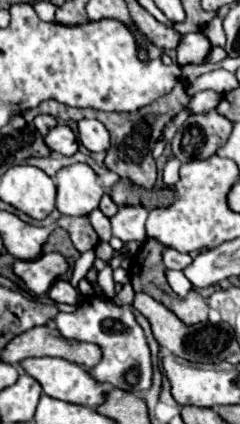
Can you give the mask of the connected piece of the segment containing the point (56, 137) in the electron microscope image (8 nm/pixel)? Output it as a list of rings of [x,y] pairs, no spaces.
[[[62,124],[62,126],[56,126],[48,132],[48,136],[44,138],[46,146],[52,150],[52,152],[60,152],[64,156],[72,156],[76,150],[78,150],[78,140],[76,140],[76,134],[70,126]]]

